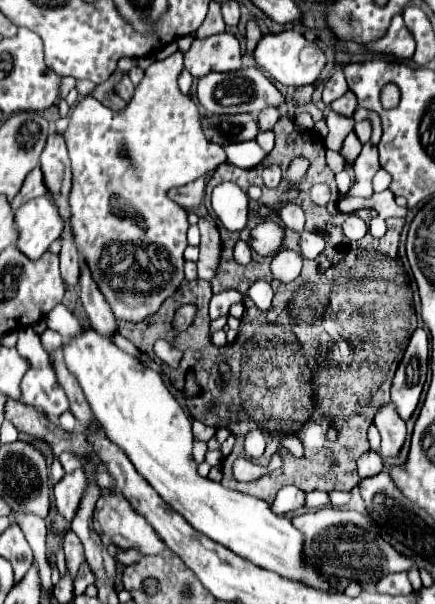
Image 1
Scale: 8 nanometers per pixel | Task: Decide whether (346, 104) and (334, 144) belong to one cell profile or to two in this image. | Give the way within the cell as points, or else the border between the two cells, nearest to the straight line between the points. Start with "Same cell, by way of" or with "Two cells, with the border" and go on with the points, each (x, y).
Two cells, with the border (331, 107), (333, 109), (333, 112), (341, 114), (341, 116), (348, 116), (349, 118), (353, 117)

